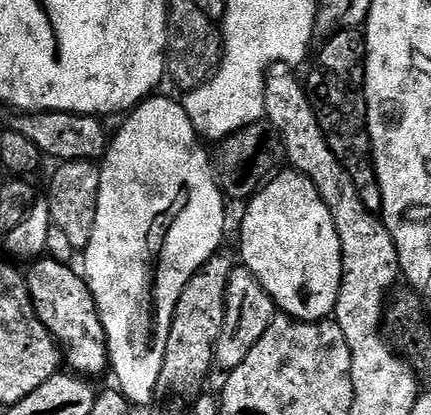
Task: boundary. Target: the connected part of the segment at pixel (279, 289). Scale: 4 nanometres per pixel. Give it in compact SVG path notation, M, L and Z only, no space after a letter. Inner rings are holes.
M280 171L245 208L238 253L245 268L257 275L261 287L286 316L296 321L330 318L343 282L343 248L333 215L315 184L303 173Z

